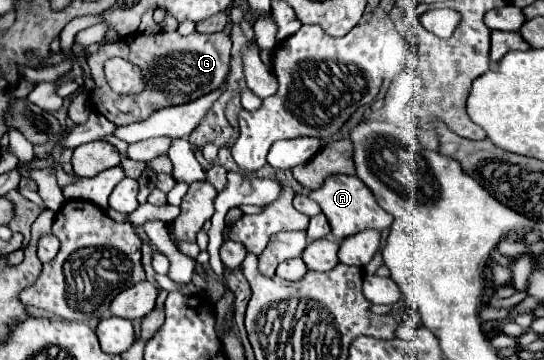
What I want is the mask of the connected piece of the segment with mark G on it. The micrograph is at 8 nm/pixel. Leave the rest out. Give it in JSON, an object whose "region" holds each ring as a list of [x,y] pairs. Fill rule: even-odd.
{"region":[[[135,32],[135,34],[123,36],[115,44],[101,46],[95,54],[87,58],[91,76],[95,80],[95,96],[91,98],[95,104],[95,110],[101,112],[115,126],[123,126],[135,120],[145,120],[155,110],[161,110],[165,106],[193,102],[223,86],[229,74],[229,50],[231,50],[231,38],[225,32],[215,32],[215,34],[193,32],[189,36],[181,36],[179,32],[159,32],[153,36]],[[115,56],[121,56],[123,60],[139,66],[145,78],[143,92],[133,96],[119,96],[109,88],[103,74],[103,64],[107,58],[115,58]]]}

